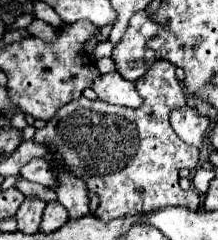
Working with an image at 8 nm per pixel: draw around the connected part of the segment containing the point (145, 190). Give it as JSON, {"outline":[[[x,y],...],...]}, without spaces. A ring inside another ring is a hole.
{"outline":[[[156,61],[152,65],[152,71],[144,75],[144,79],[136,81],[138,95],[142,95],[144,103],[138,109],[122,109],[114,107],[114,115],[108,115],[108,103],[96,99],[90,101],[86,97],[74,99],[68,105],[64,105],[46,125],[44,129],[38,129],[34,135],[34,141],[44,143],[62,155],[64,169],[80,177],[90,191],[96,191],[100,197],[96,215],[105,222],[128,215],[150,215],[152,211],[158,211],[160,207],[168,205],[180,205],[188,207],[188,211],[196,211],[200,205],[200,197],[196,191],[184,191],[178,185],[178,171],[182,167],[196,167],[198,163],[198,151],[196,147],[188,147],[170,127],[170,111],[176,105],[186,103],[186,93],[182,83],[174,75],[176,67],[168,61]]]}

